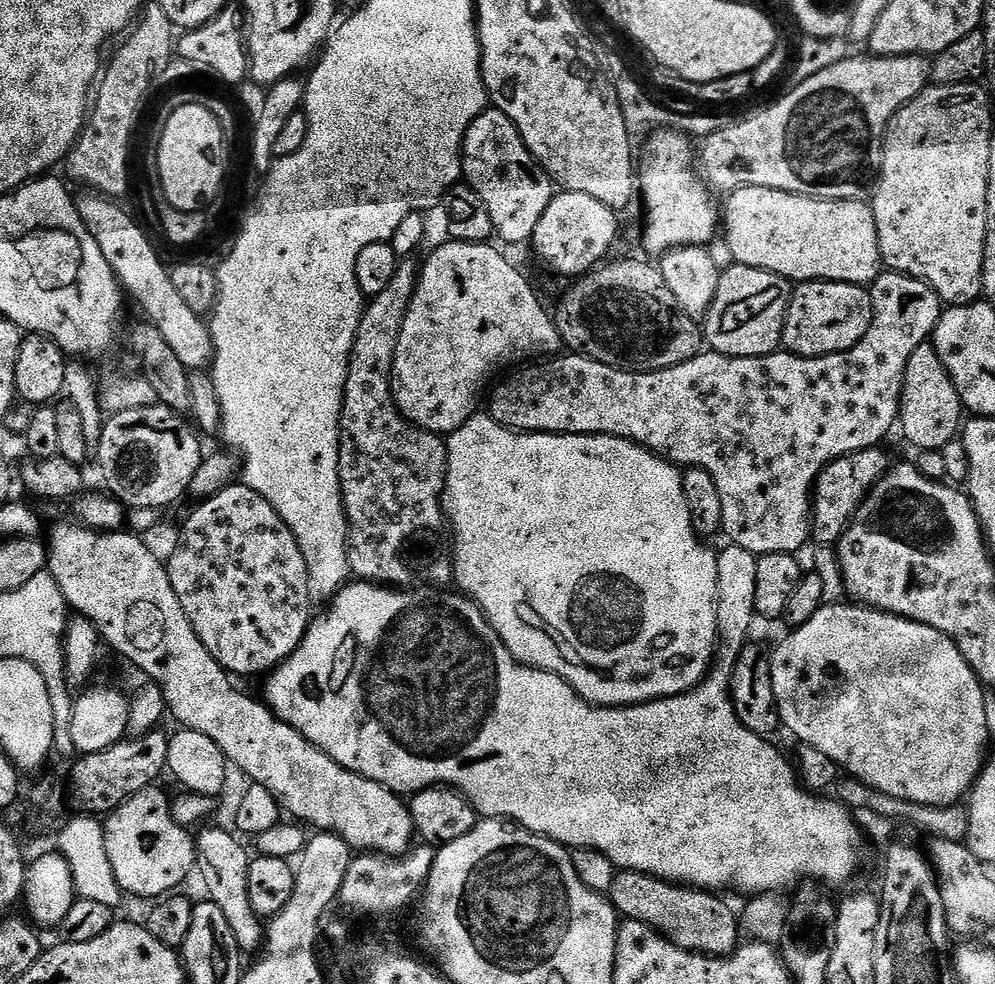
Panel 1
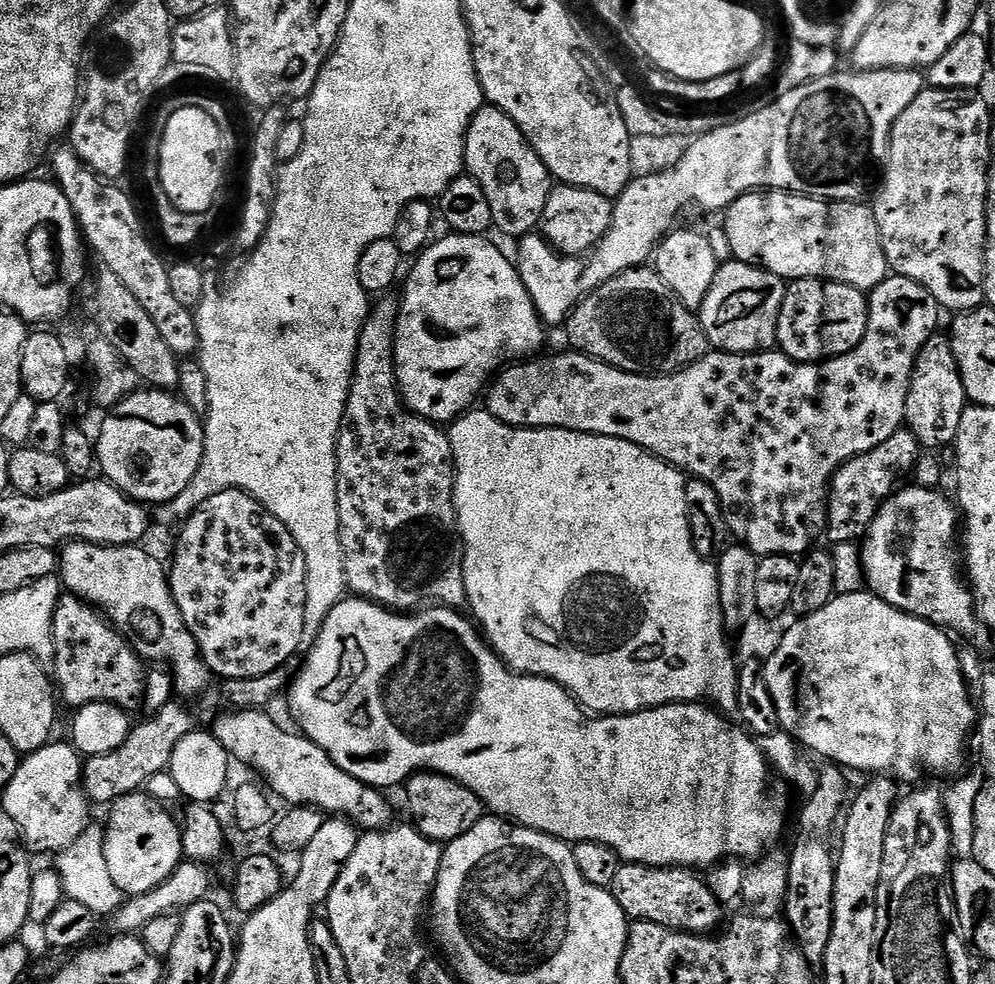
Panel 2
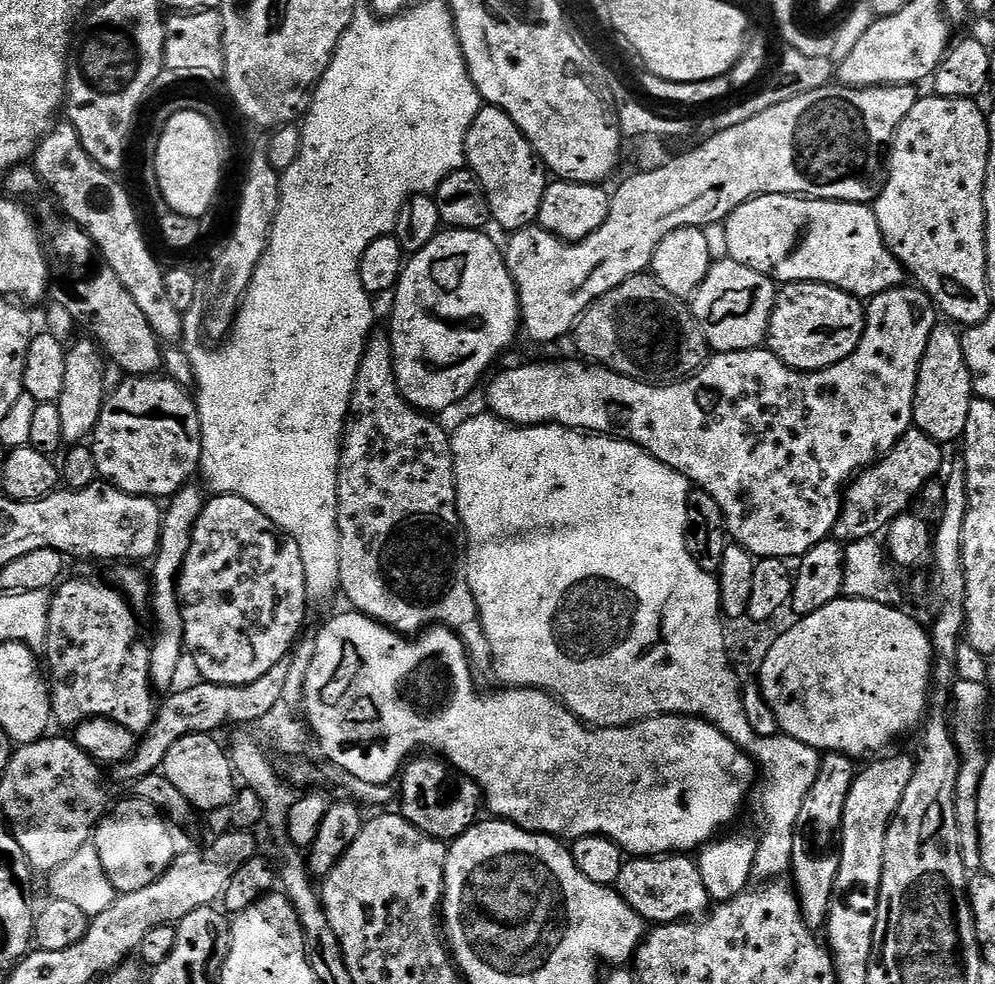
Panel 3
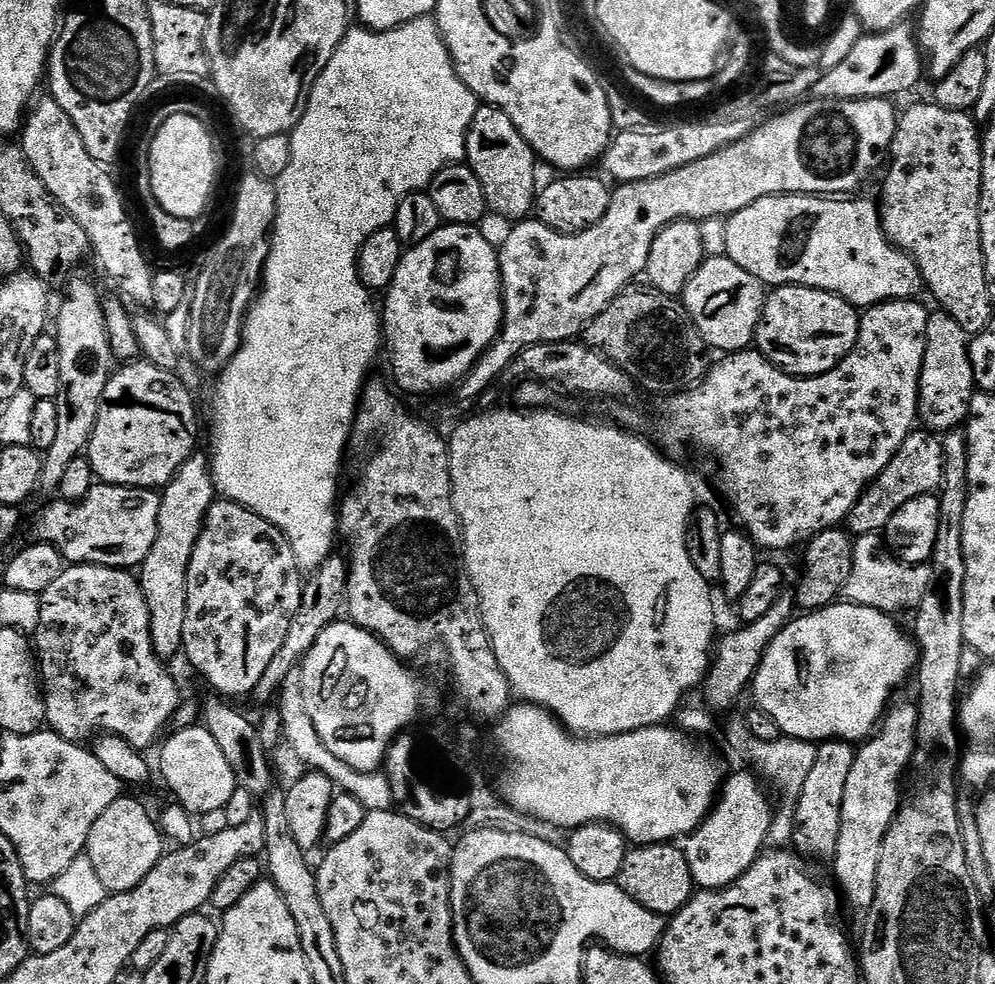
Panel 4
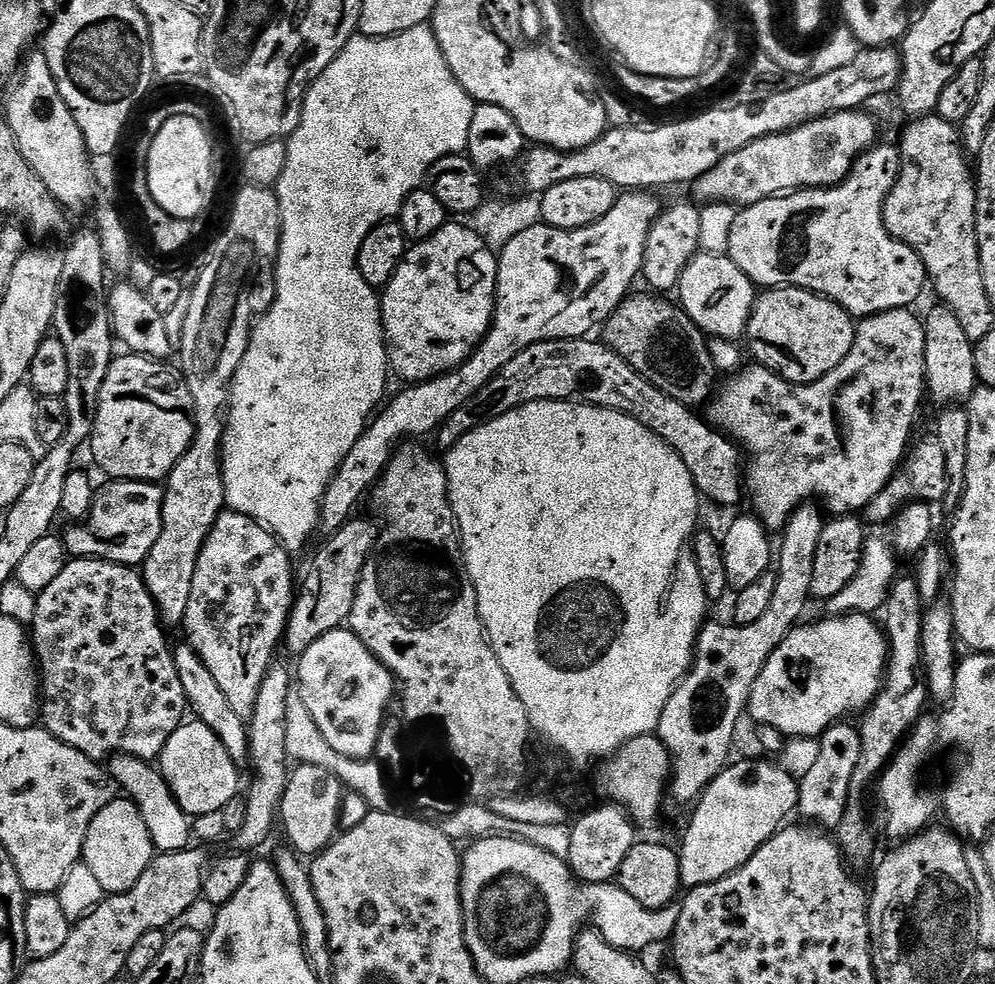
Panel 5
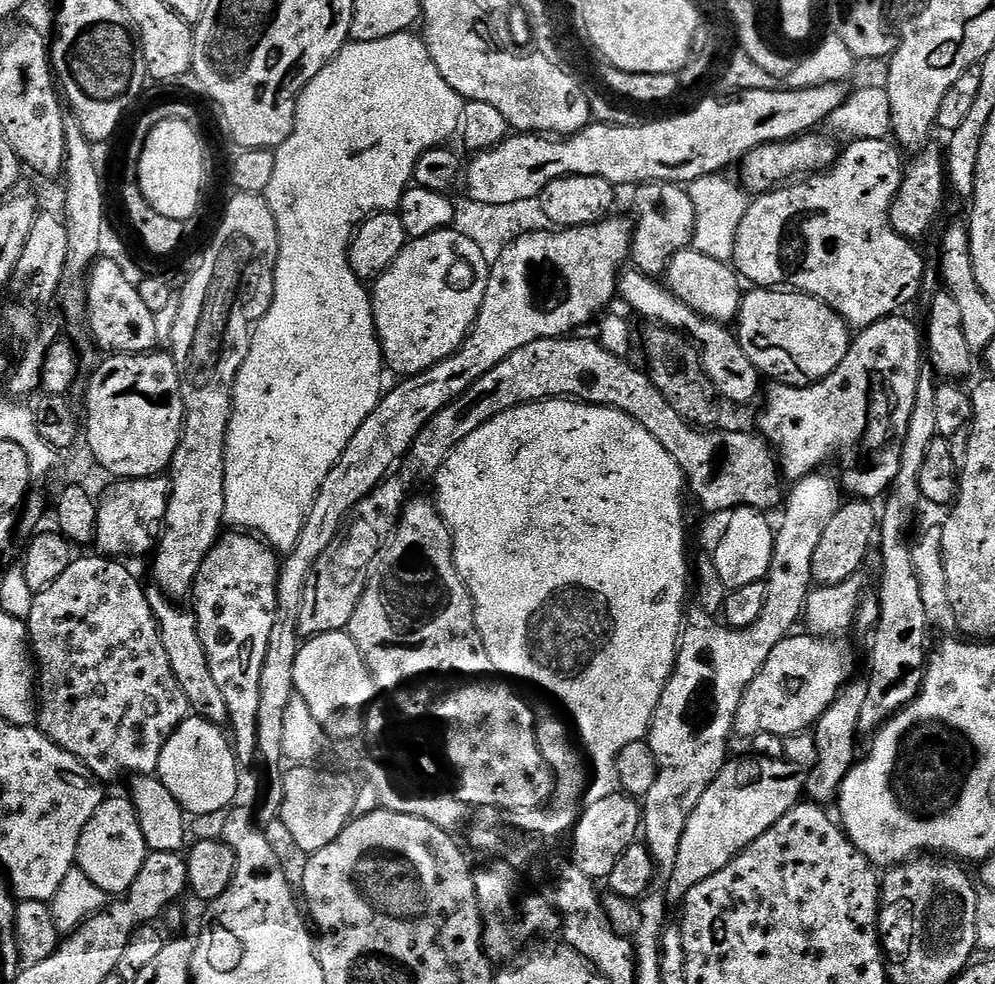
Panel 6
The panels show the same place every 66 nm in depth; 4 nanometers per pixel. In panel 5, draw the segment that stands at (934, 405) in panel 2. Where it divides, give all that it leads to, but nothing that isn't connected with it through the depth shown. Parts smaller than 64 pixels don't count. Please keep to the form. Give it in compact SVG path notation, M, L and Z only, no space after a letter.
M935 306L923 317L926 334L926 358L924 359L924 383L927 395L939 406L963 405L978 387L976 378L976 349L974 341L966 338L962 322L950 309Z

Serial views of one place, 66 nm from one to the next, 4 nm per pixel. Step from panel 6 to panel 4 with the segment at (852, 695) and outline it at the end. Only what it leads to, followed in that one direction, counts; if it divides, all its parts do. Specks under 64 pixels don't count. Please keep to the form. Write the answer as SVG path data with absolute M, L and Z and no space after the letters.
M826 740L817 747L814 766L806 778L806 786L802 786L802 794L798 798L794 814L794 834L792 835L791 847L801 857L817 856L820 860L828 861L835 857L841 821L842 794L845 793L846 778L849 777L850 768L854 765L856 751L857 749L846 740Z

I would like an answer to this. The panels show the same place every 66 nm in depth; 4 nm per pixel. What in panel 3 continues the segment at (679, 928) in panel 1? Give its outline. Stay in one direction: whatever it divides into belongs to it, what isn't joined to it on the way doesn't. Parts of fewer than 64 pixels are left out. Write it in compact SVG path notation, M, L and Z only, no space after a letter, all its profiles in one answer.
M688 854L632 856L625 859L614 890L644 921L653 925L674 924L685 918L696 918L710 908L705 873Z

